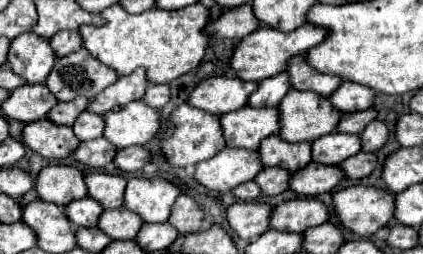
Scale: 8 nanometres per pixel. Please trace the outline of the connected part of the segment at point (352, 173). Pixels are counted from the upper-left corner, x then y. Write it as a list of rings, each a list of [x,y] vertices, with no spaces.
[[[358,152],[350,158],[346,158],[338,168],[344,172],[344,176],[348,180],[360,180],[366,178],[376,166],[376,156],[368,154],[368,152]]]

